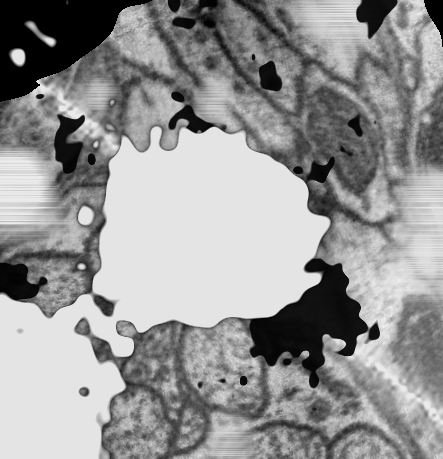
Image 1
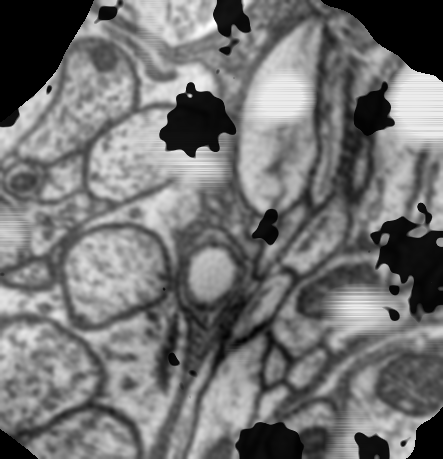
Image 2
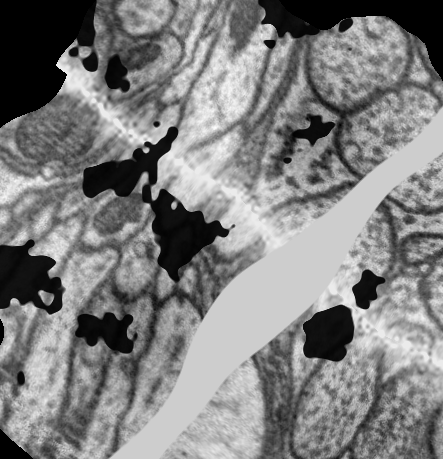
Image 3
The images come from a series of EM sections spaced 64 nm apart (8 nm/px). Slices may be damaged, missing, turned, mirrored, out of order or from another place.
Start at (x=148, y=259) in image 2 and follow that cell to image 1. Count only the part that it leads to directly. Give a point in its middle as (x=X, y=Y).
(x=221, y=364)

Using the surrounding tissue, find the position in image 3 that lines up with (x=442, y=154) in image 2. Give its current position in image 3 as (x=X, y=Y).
(x=6, y=363)

